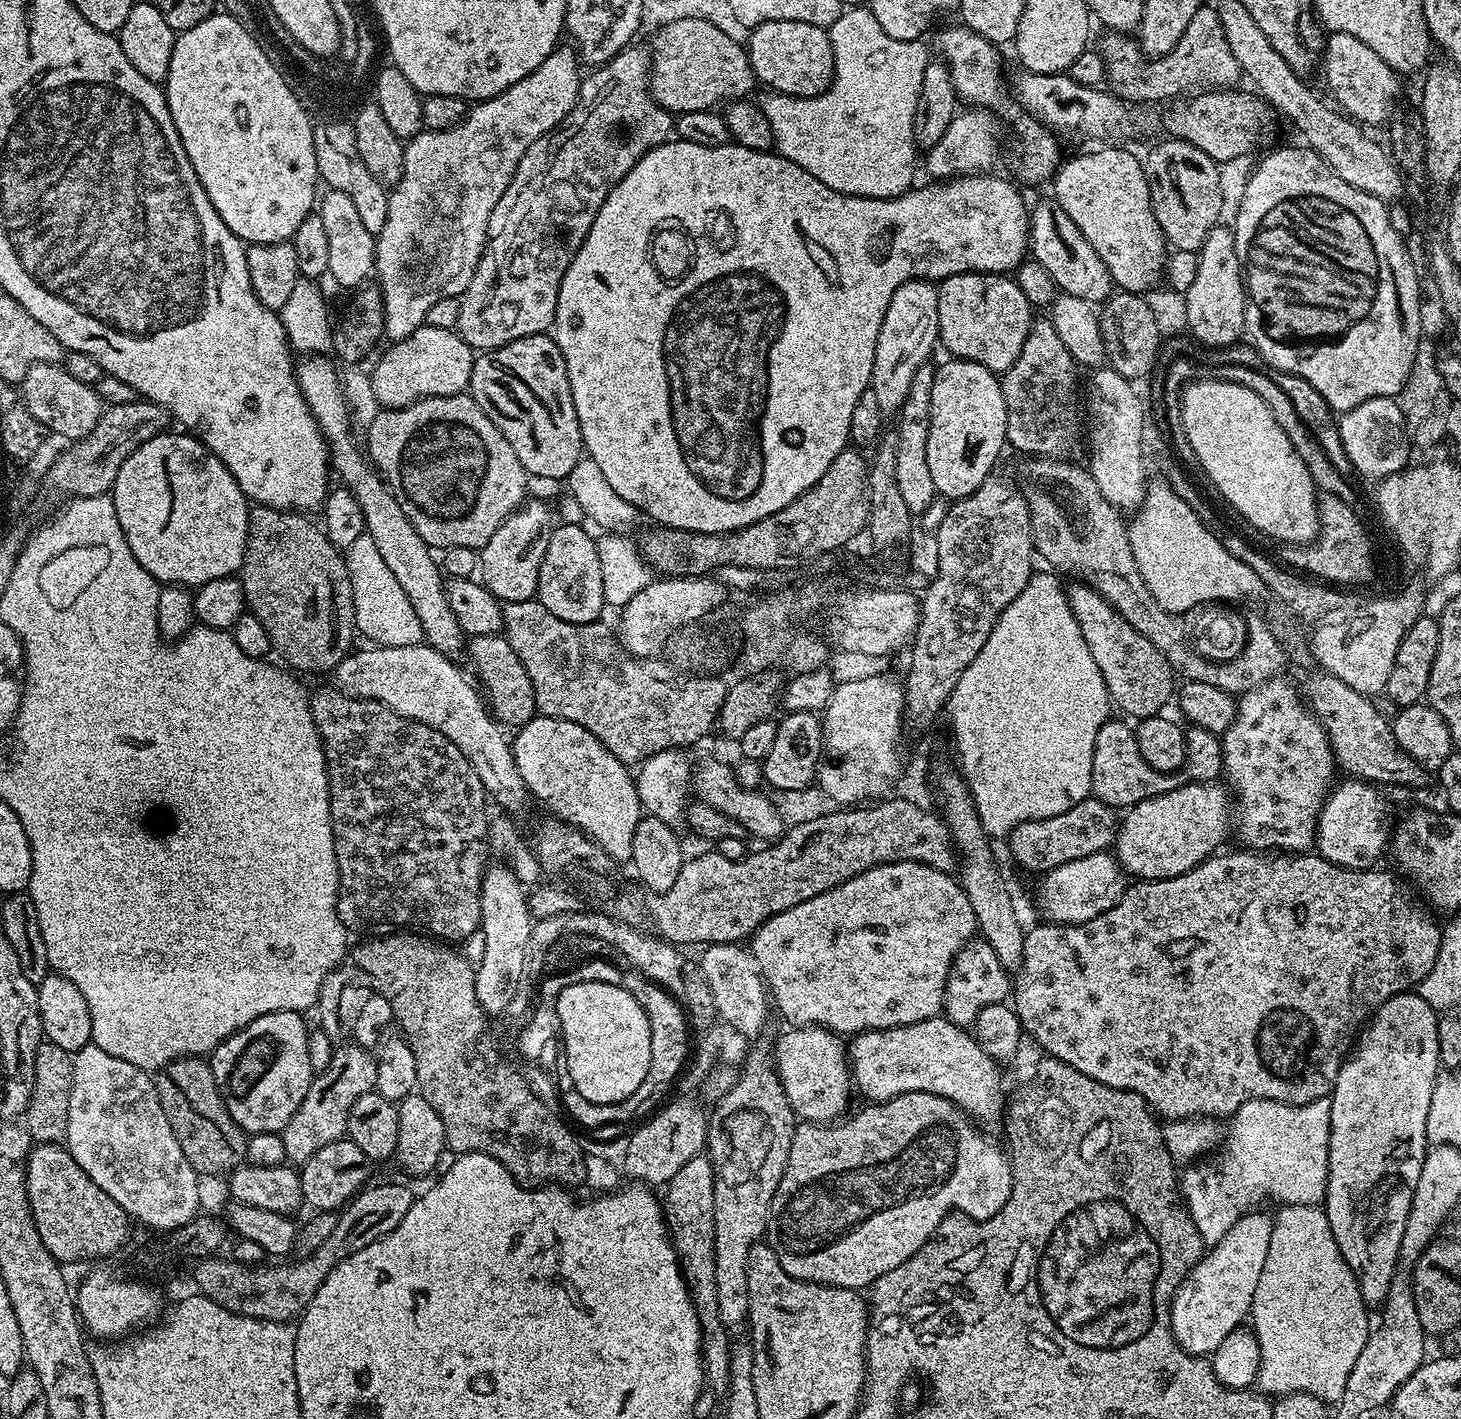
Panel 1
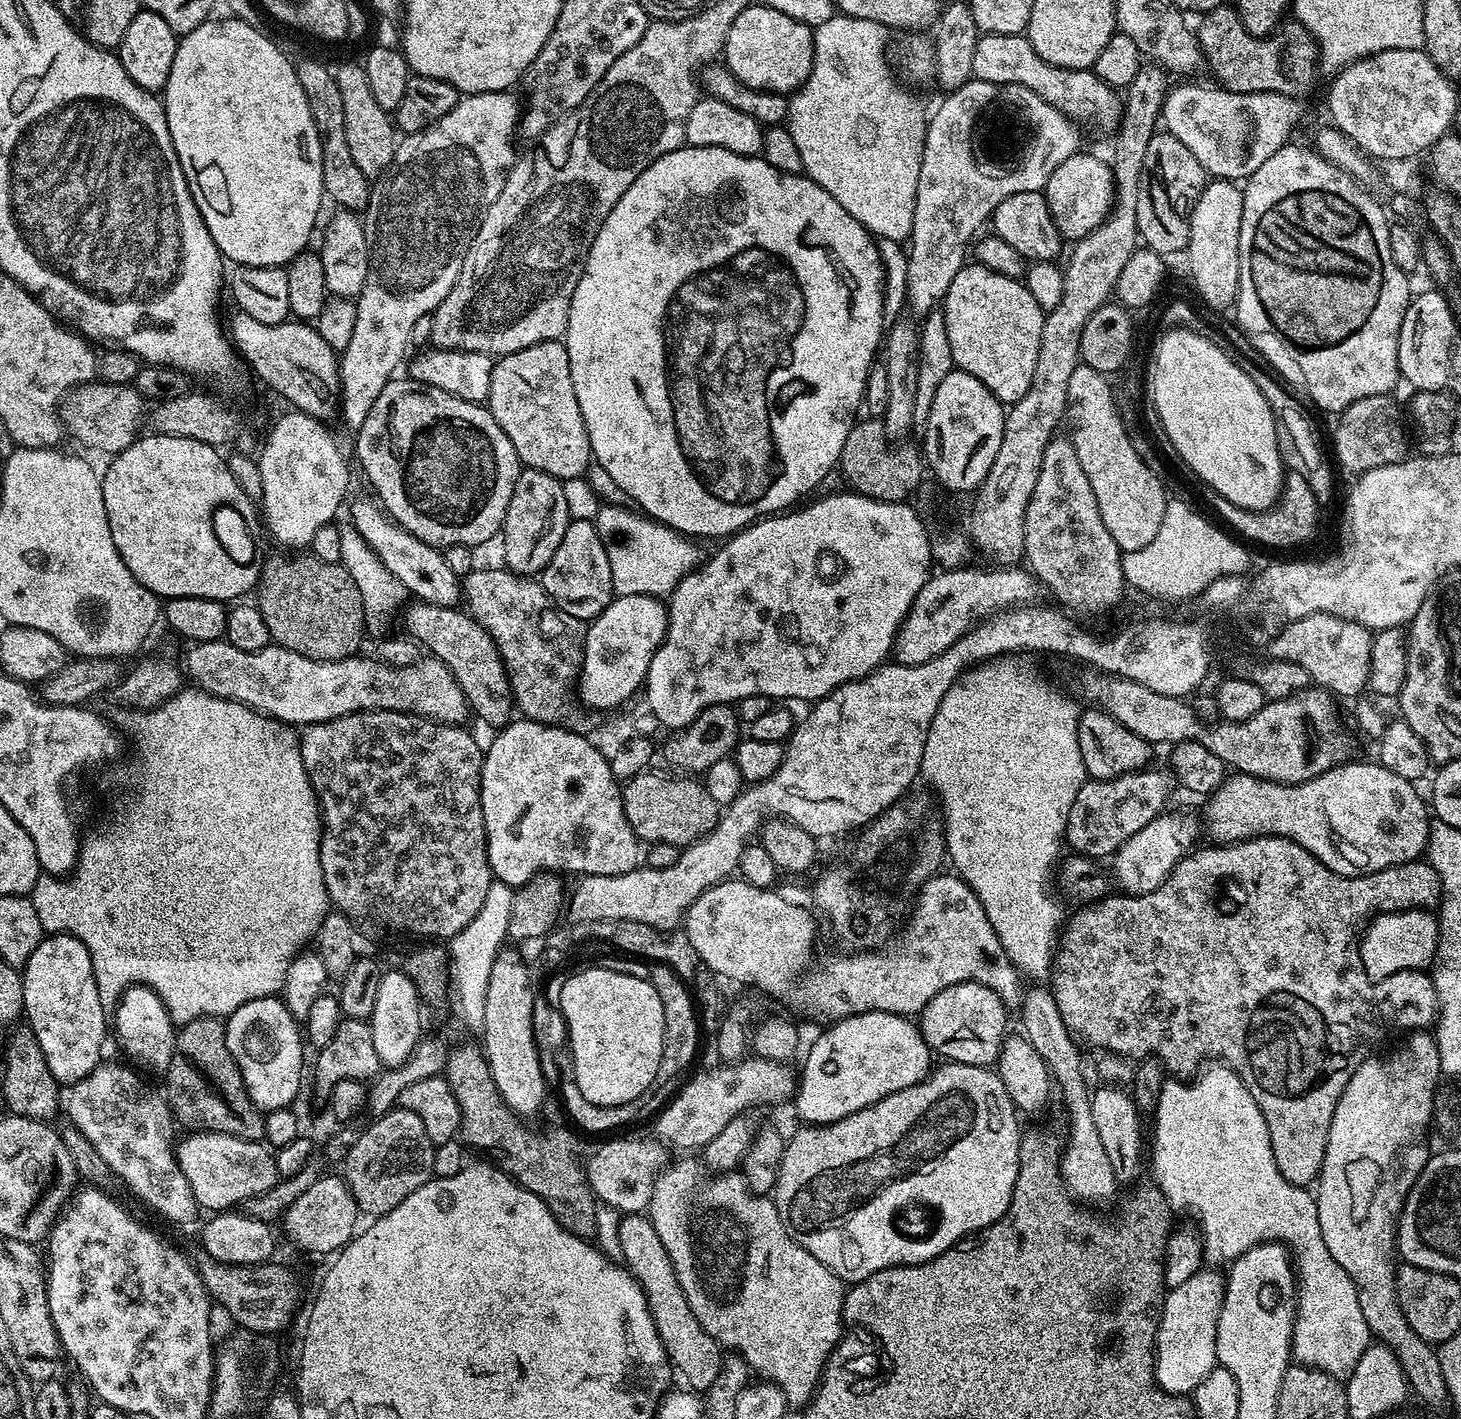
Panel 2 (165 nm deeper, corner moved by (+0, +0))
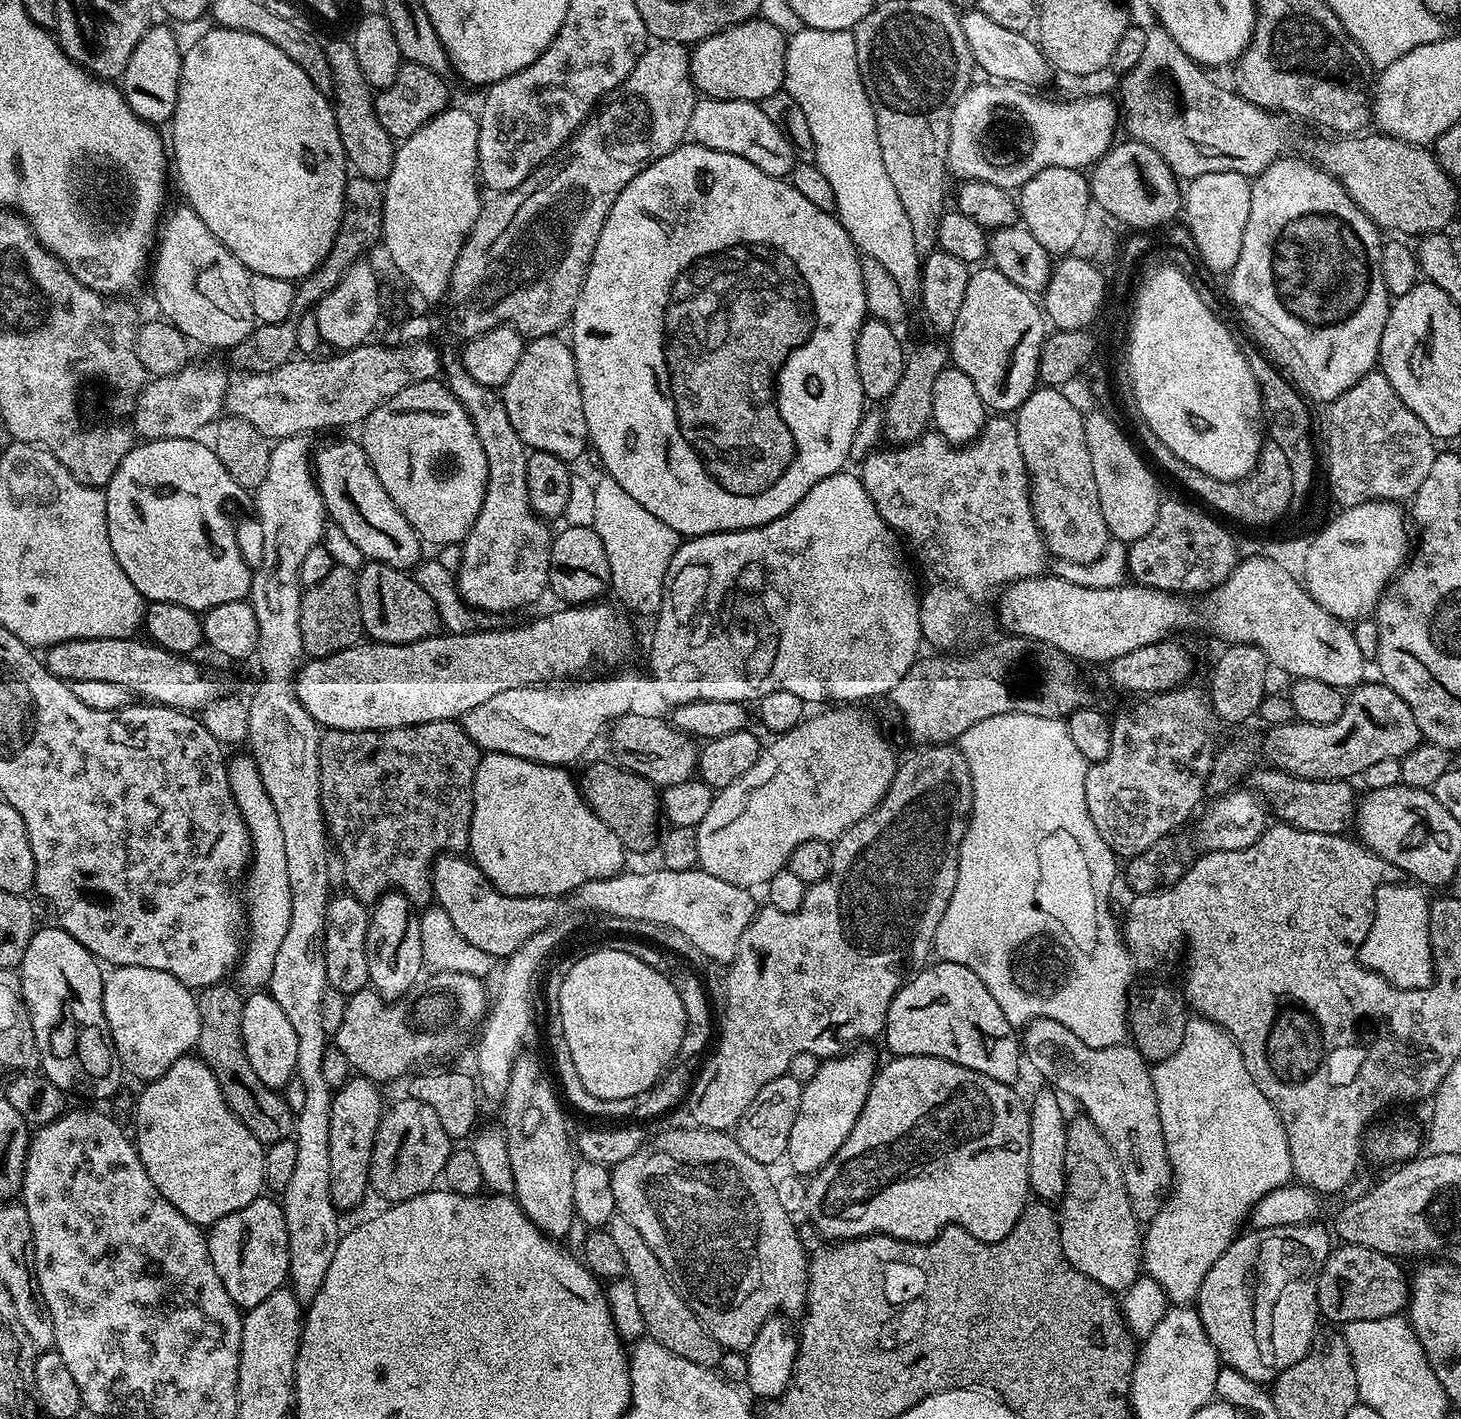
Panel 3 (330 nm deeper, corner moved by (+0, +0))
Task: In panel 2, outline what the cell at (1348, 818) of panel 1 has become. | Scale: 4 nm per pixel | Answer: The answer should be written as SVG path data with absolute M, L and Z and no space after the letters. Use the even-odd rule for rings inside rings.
M1378 762L1356 763L1337 764L1314 778L1303 780L1301 784L1279 784L1236 772L1225 778L1205 803L1209 804L1202 815L1203 827L1220 846L1239 844L1241 840L1253 840L1255 836L1281 836L1293 840L1339 876L1365 876L1421 859L1428 847L1432 824L1429 805L1416 789L1419 787L1406 778L1398 778L1398 774L1390 774L1390 770Z

